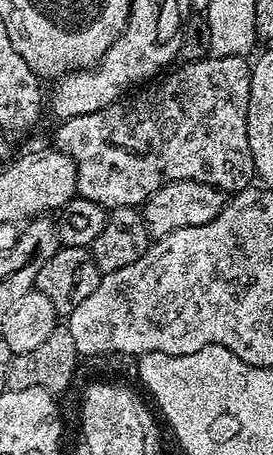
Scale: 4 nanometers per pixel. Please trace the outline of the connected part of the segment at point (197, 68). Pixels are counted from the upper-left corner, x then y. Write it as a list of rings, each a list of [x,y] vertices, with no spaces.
[[[210,55],[204,57],[202,61],[187,61],[178,64],[178,66],[174,73],[166,72],[160,79],[153,79],[142,84],[136,91],[122,96],[99,111],[87,115],[66,117],[58,124],[61,126],[58,127],[52,144],[59,152],[67,154],[75,163],[77,168],[77,196],[83,199],[91,199],[91,203],[99,203],[108,211],[110,209],[144,206],[145,201],[151,194],[162,189],[167,183],[175,183],[176,181],[207,183],[229,195],[238,193],[240,189],[250,188],[254,184],[255,170],[253,156],[251,155],[251,143],[247,143],[247,111],[249,110],[249,92],[253,78],[250,62],[244,57],[215,57]]]

